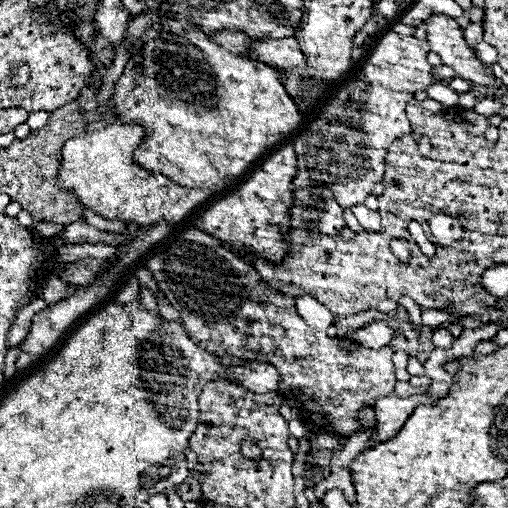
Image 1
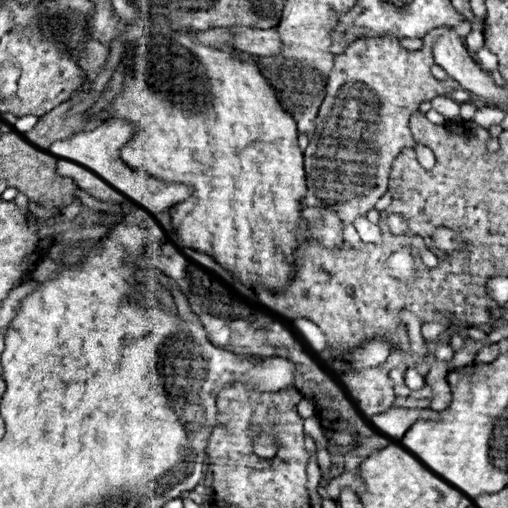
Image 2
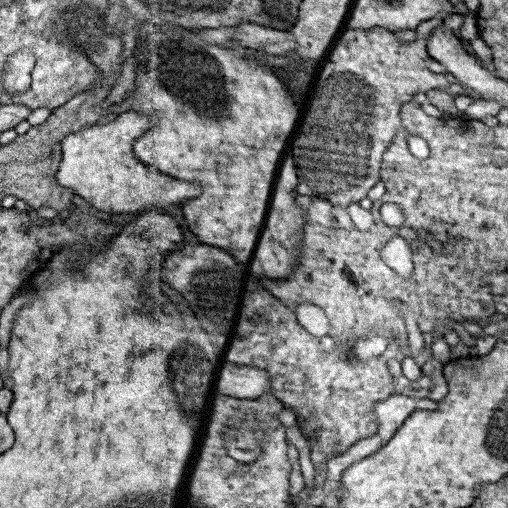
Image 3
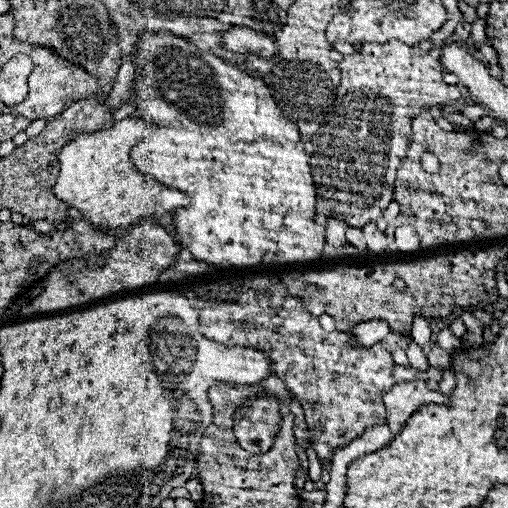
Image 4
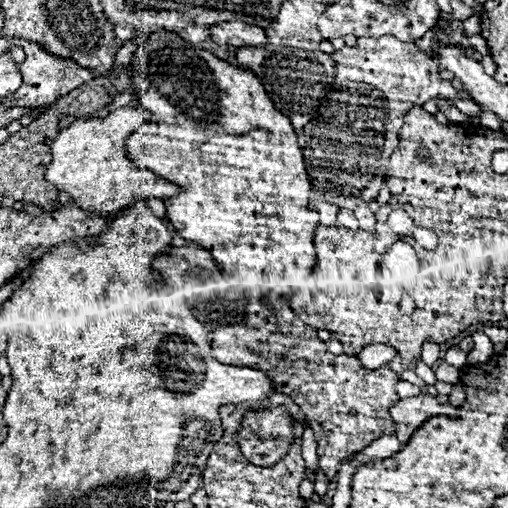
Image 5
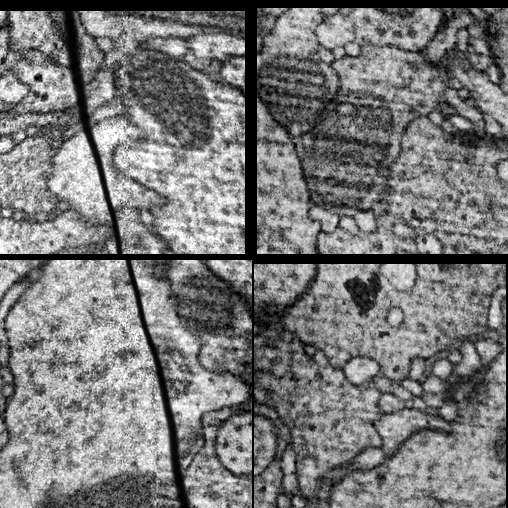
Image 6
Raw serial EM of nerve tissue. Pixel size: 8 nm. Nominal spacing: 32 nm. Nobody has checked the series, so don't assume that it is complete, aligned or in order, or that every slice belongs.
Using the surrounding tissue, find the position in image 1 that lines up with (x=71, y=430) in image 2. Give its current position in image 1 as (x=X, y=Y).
(x=50, y=418)

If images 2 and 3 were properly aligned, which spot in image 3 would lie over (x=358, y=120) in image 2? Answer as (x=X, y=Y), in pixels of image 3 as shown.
(x=347, y=109)

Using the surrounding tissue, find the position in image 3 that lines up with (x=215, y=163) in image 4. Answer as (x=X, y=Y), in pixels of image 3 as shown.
(x=222, y=157)

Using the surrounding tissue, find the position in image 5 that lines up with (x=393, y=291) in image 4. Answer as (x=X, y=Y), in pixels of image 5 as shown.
(x=402, y=312)

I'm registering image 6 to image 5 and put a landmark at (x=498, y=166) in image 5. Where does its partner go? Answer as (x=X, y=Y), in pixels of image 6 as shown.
(x=503, y=173)

